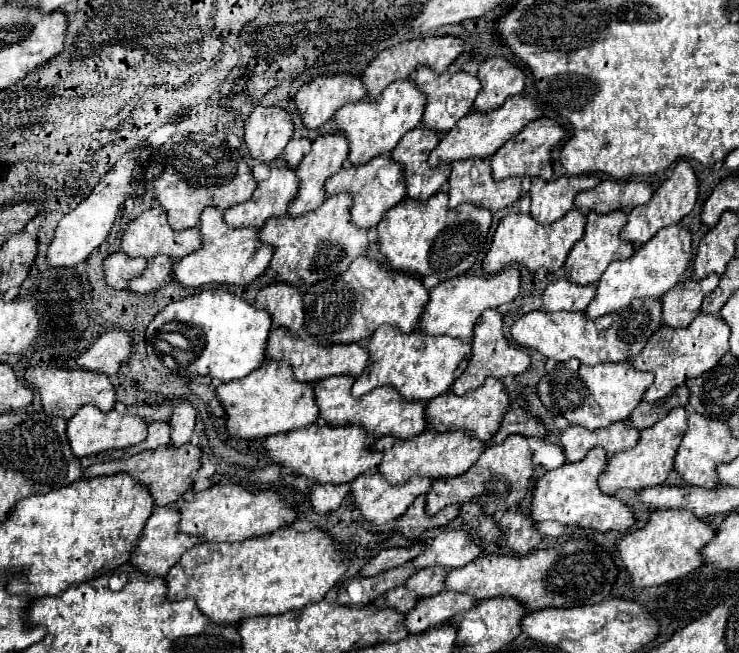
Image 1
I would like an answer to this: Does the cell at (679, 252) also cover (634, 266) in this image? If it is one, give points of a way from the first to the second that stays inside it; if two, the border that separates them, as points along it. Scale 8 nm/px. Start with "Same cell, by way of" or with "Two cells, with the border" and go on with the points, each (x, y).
Same cell, by way of (658, 265)

